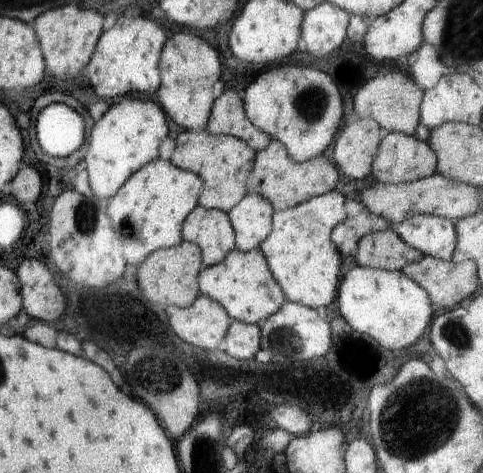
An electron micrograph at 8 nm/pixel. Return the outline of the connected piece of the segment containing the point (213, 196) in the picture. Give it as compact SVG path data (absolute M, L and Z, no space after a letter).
M205 129L180 131L175 142L176 148L171 157L174 166L193 172L203 180L200 206L230 212L247 195L247 178L254 164L255 150L242 139L230 135L213 135Z

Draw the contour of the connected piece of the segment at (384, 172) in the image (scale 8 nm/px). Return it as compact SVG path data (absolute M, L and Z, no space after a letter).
M383 133L372 163L375 180L384 184L402 184L432 176L437 172L437 156L427 141L404 133Z

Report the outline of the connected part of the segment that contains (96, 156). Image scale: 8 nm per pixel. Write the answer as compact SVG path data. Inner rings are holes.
M124 98L109 106L109 110L90 130L88 152L84 158L94 196L111 199L134 172L158 158L159 145L169 136L167 119L166 112L148 100Z

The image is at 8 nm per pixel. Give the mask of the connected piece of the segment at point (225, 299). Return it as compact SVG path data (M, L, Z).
M236 248L231 250L222 262L203 267L198 276L198 284L200 294L218 302L232 320L246 324L260 326L268 316L274 316L287 301L260 248L248 252Z

